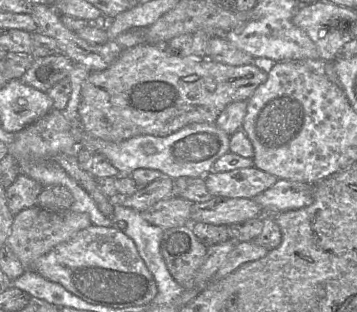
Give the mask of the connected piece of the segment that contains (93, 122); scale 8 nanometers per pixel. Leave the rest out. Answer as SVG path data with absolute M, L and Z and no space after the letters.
M148 43L140 44L132 48L125 49L119 57L106 69L97 72L90 72L81 88L81 100L78 107L79 120L83 130L88 137L99 138L107 141L120 142L140 135L152 135L164 137L192 123L214 123L220 113L230 103L247 101L254 93L256 88L264 83L268 74L254 64L231 66L207 58L180 57L166 49L164 45L152 45Z

